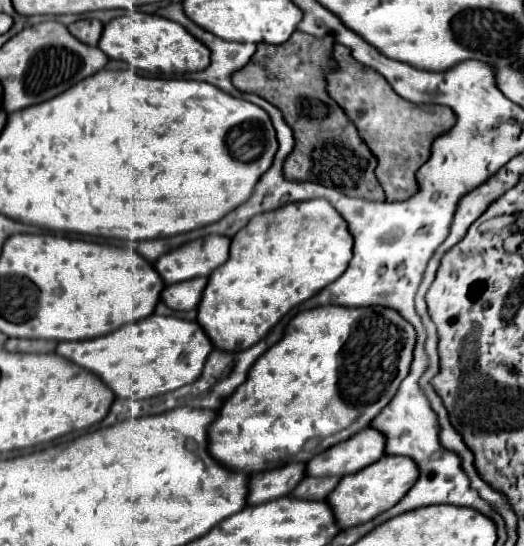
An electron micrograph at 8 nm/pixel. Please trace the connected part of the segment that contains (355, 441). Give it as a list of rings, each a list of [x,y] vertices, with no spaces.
[[[364,429],[306,463],[306,477],[344,477],[376,463],[384,455],[384,435]]]

